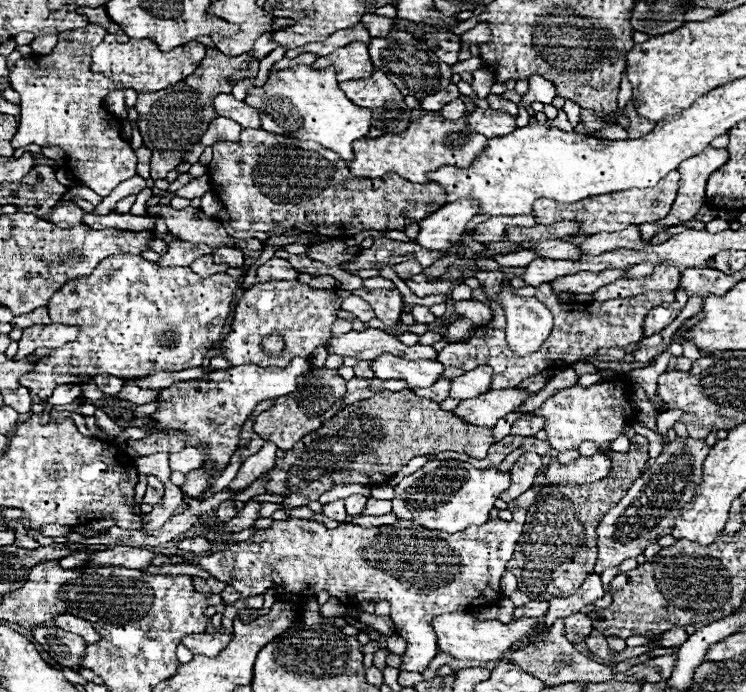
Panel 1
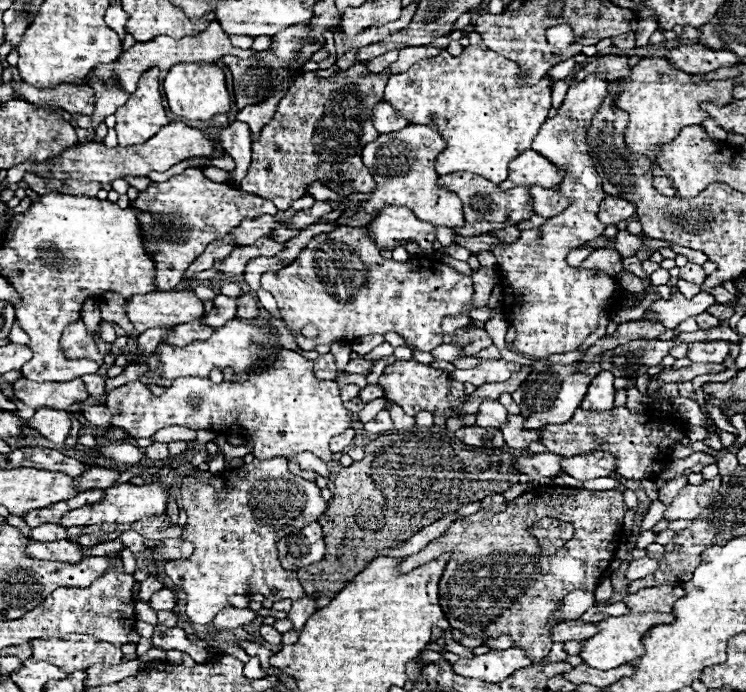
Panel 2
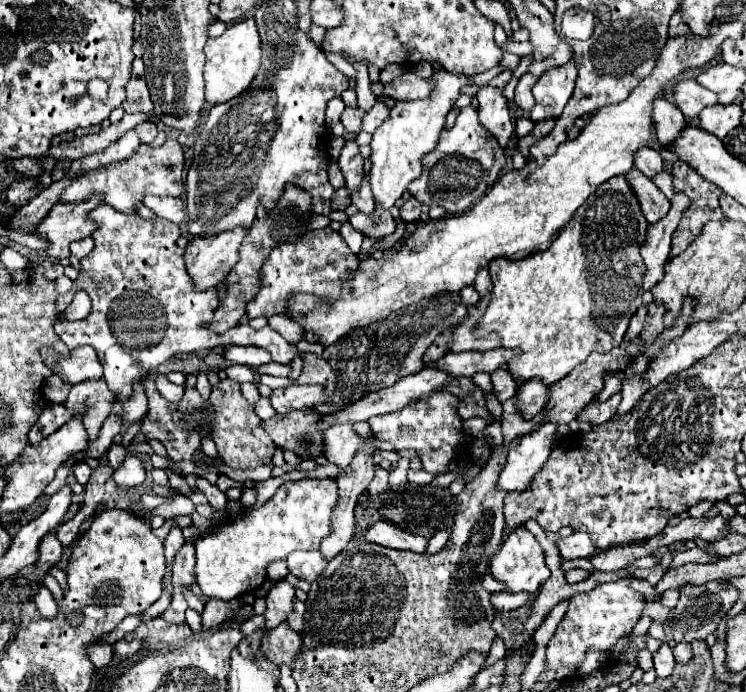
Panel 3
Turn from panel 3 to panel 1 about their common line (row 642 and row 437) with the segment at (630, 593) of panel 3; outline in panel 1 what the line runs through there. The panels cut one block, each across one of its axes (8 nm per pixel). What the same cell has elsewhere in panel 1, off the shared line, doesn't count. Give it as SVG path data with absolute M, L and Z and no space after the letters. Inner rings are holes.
M624 380L614 382L600 382L592 386L572 386L558 390L554 396L550 396L540 408L536 408L532 414L542 416L546 420L546 434L548 442L554 450L578 450L582 442L592 440L596 442L604 452L610 450L610 442L622 434L622 428L630 422L634 410L630 406L630 394L626 390L630 388Z

